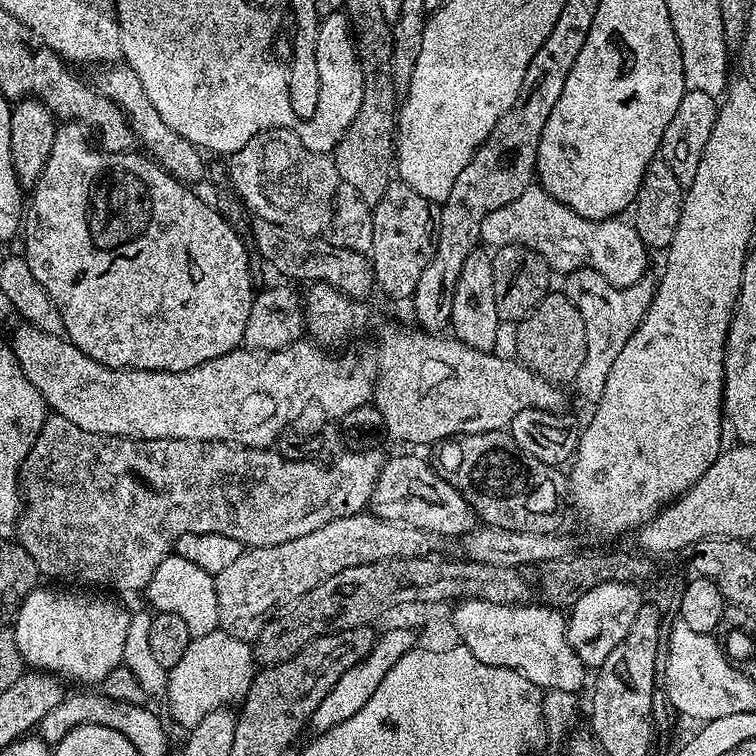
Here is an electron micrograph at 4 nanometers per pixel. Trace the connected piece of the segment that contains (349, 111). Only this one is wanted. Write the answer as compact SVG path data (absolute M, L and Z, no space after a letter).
M329 13L321 19L318 30L318 72L321 89L318 92L318 107L314 117L303 120L294 132L307 149L329 153L341 140L362 104L364 72L356 56L355 39L345 13Z

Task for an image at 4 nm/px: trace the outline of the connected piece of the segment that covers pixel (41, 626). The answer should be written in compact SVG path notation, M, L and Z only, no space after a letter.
M37 586L32 589L32 593L24 599L19 612L14 617L14 631L16 633L17 646L20 648L21 658L24 660L25 665L31 666L33 669L39 670L45 674L55 674L57 677L63 678L65 681L77 680L80 684L96 684L99 680L104 680L112 671L117 667L118 669L123 665L124 655L122 649L126 647L126 630L130 626L130 618L132 612L129 609L124 609L116 599L111 595L103 596L103 591L100 590L76 590L80 592L71 592L71 587L60 586L64 588L43 588L43 586Z

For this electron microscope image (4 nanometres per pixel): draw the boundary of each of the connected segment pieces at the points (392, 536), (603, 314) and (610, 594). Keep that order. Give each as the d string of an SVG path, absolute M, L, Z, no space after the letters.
M362 511L326 522L326 526L310 534L302 534L302 538L294 538L278 546L248 548L230 566L215 575L219 629L234 638L255 641L256 635L277 613L295 604L326 578L338 574L338 570L379 560L414 560L418 556L435 553L432 551L436 544L437 537L431 532L402 522L383 520Z
M580 268L563 277L562 291L572 305L582 314L582 322L586 330L586 358L582 362L582 370L578 370L574 387L589 402L599 400L606 386L606 374L610 374L610 366L614 366L614 358L622 354L622 346L630 342L630 334L638 330L644 321L646 310L652 301L653 281L645 278L628 288L615 288L602 274L592 268Z
M606 582L602 586L594 586L594 590L586 590L582 598L573 604L566 616L568 626L568 645L574 654L584 663L585 669L599 669L602 661L608 657L610 650L630 634L630 626L634 626L634 618L642 603L642 597L635 583Z

